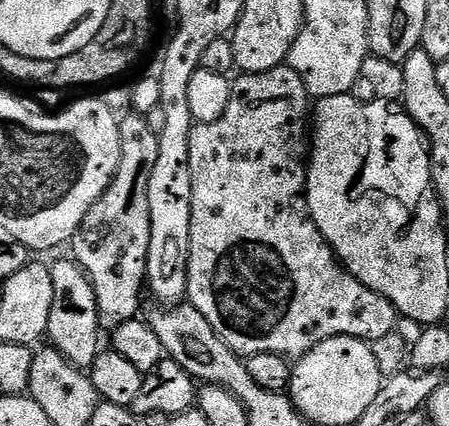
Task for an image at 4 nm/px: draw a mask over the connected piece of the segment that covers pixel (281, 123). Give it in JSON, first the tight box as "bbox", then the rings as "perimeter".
{"bbox":[188,66,400,358],"perimeter":[[[289,66],[273,68],[267,72],[247,72],[239,75],[232,84],[232,98],[228,110],[216,122],[195,124],[190,135],[188,158],[192,162],[192,238],[190,239],[190,290],[189,303],[199,312],[203,321],[239,356],[245,358],[256,354],[276,354],[297,358],[308,354],[320,342],[337,336],[354,336],[357,340],[372,342],[392,334],[400,319],[397,310],[380,294],[368,290],[338,259],[333,248],[320,234],[306,201],[306,169],[308,167],[308,121],[312,116],[312,97],[304,86],[300,74]]]}

